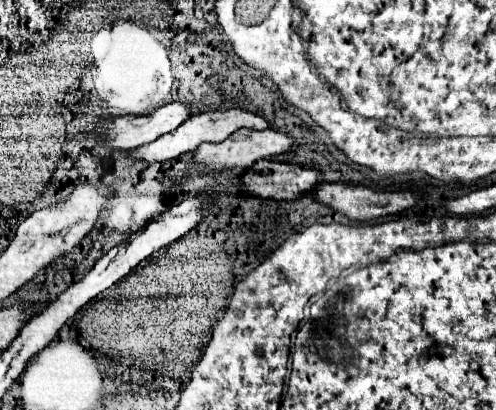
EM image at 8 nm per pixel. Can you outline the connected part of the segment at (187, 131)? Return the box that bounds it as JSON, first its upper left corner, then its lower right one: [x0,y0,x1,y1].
[126,109,270,165]

